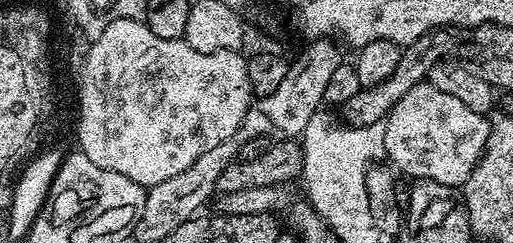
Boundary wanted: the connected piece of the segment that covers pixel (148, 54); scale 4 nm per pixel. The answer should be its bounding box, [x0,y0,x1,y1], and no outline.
[78,19,254,190]

